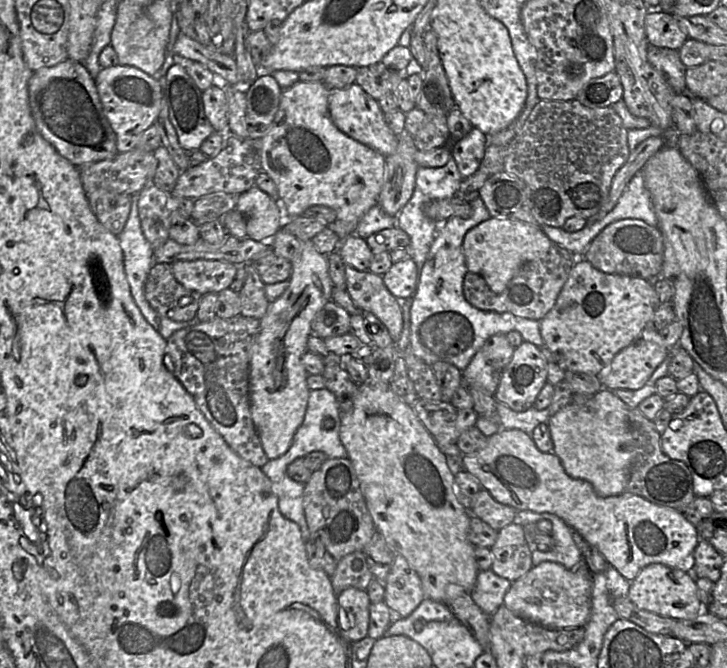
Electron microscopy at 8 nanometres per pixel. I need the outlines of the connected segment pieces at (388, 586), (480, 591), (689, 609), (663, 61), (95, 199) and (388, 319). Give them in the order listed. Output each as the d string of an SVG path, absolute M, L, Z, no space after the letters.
M399 554L394 558L384 589L383 602L401 618L408 617L425 599L419 575Z
M491 569L480 571L476 584L469 592L472 600L482 611L491 616L504 604L504 596L509 590L512 581L500 577Z
M651 563L640 570L630 582L628 597L638 608L672 619L693 619L705 610L698 598L693 574L661 563Z
M649 45L647 59L654 68L665 76L675 93L686 94L691 99L695 97L688 92L685 81L687 68L681 62L678 50Z
M105 189L85 192L91 210L99 222L117 236L124 228L131 209L131 196Z
M346 265L346 291L356 305L375 315L388 329L395 342L403 328L401 300L396 298L386 287L383 276L370 270L359 271Z

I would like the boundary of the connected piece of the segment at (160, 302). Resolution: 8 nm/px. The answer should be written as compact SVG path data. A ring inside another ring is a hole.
M154 261L144 290L148 304L161 317L181 322L197 315L202 295L186 289L175 279L172 264Z

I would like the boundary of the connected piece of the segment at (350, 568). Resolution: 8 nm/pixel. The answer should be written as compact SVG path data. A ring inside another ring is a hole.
M355 551L337 560L331 583L337 597L349 587L366 590L373 579L374 576L369 569L364 552Z

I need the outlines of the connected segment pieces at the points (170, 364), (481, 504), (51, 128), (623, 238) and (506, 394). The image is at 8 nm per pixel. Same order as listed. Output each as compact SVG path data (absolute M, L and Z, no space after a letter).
M241 314L230 319L215 317L174 332L166 340L163 363L193 397L197 408L228 446L259 468L268 458L250 413L250 350L259 331L259 320Z
M481 489L475 496L469 512L497 531L512 524L518 513L514 507L496 501L486 489Z
M67 58L52 67L33 72L28 83L29 105L37 130L57 152L79 167L88 163L111 159L117 155L116 135L107 120L94 79L85 66Z
M619 220L605 227L580 257L605 273L658 279L664 260L663 236L658 226L651 226L643 220Z
M524 341L504 369L495 399L513 411L527 411L547 383L547 375L547 363L540 348Z

